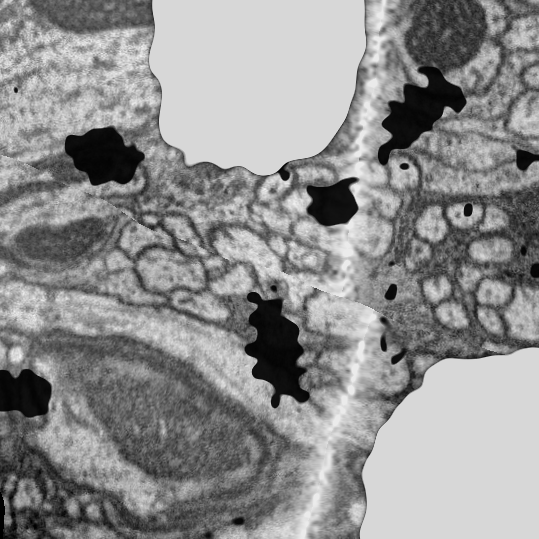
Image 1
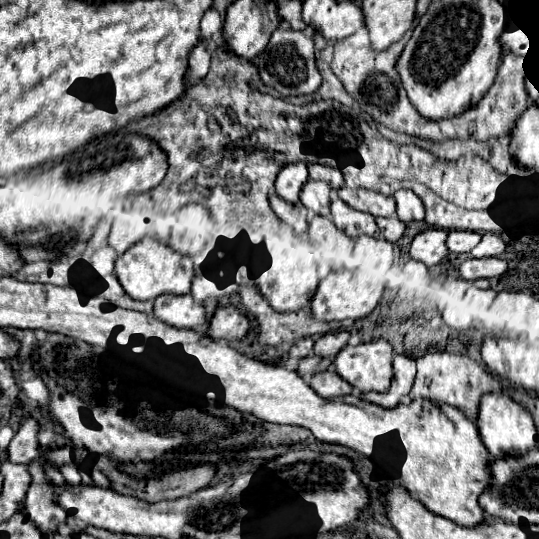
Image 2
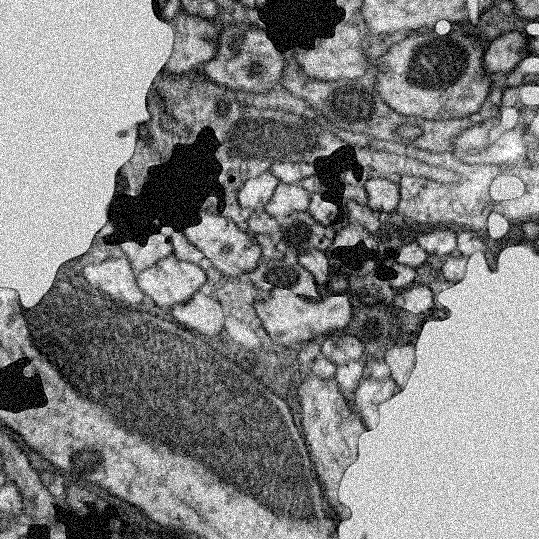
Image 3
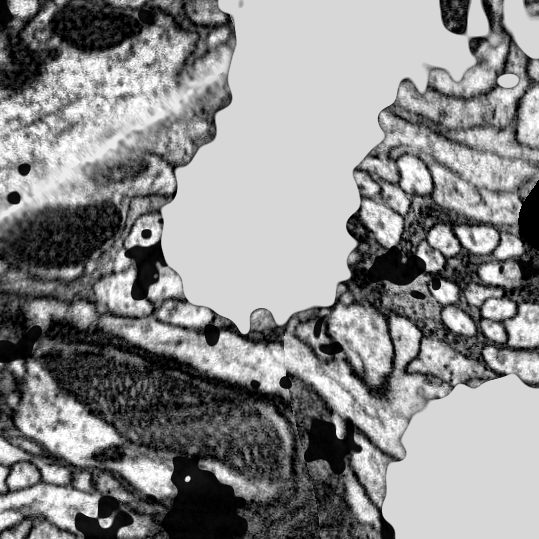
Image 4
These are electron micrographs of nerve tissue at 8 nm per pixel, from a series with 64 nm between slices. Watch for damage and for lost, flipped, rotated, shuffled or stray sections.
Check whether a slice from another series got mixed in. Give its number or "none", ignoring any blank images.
none

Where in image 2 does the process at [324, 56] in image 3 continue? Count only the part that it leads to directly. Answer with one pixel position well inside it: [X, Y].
[390, 11]

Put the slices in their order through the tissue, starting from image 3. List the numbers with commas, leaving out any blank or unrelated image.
3, 4, 1, 2

